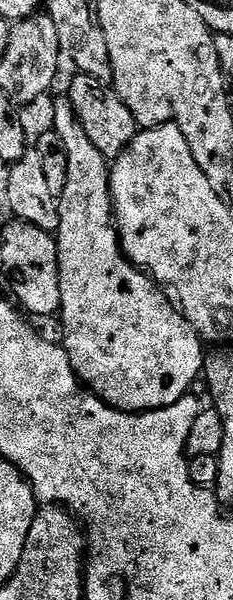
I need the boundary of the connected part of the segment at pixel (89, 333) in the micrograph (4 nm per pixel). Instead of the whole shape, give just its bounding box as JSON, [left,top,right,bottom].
[53,98,205,413]

